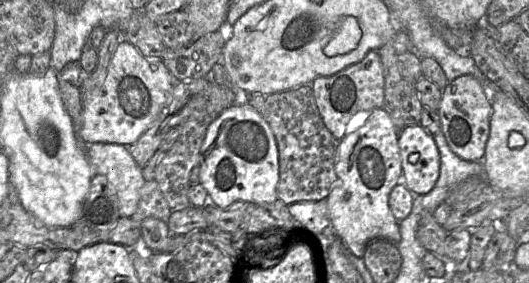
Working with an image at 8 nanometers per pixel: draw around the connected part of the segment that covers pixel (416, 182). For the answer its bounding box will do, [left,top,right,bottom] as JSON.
[398,124,440,195]

